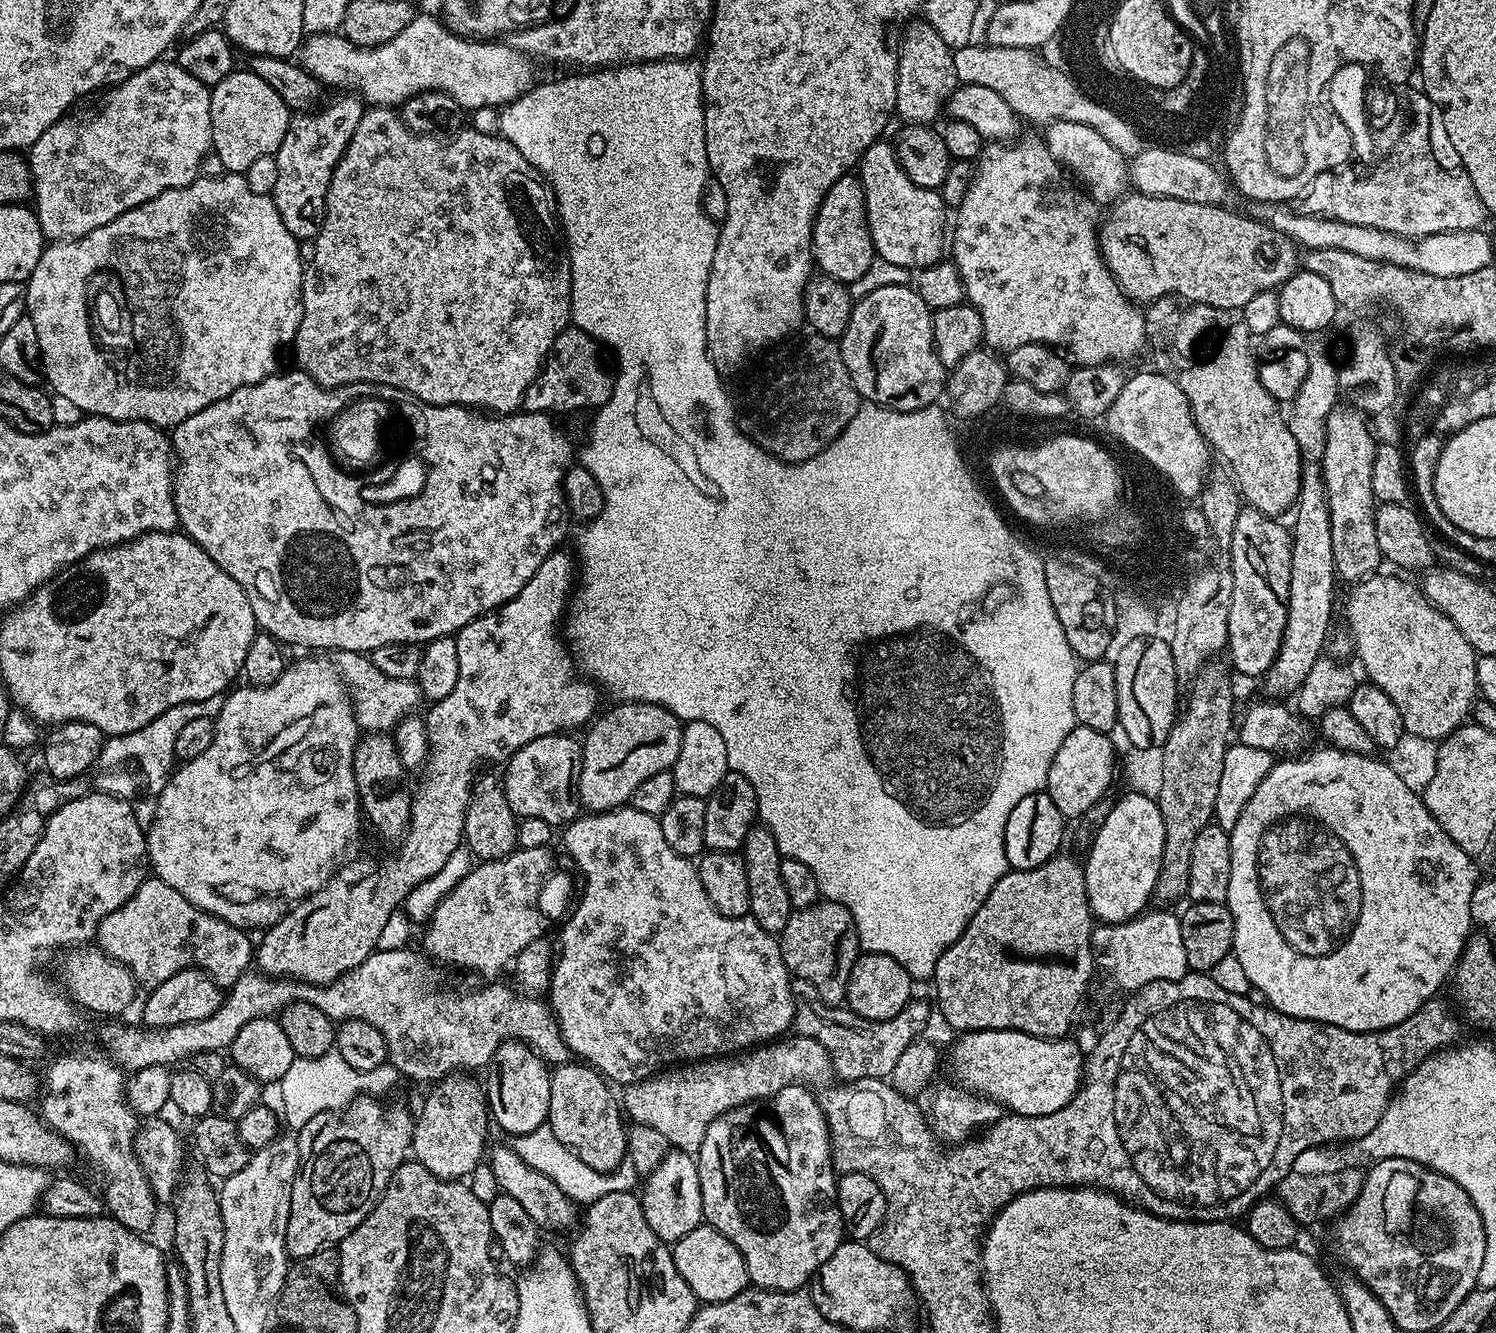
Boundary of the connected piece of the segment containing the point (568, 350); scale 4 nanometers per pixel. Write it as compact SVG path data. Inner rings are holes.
M568 325L553 342L551 356L544 368L527 388L523 396L523 409L530 413L559 416L584 407L589 410L600 408L611 398L615 384L615 371L610 370L601 351L601 345L588 332L576 325Z

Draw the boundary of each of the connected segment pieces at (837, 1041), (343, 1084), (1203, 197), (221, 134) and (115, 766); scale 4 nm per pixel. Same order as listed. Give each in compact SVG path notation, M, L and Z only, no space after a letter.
M812 998L809 1004L797 1003L794 1028L799 1035L809 1036L822 1044L828 1052L831 1070L840 1075L841 1081L852 1081L867 1076L871 1079L891 1077L894 1062L898 1062L902 1050L906 1050L906 1046L910 1046L910 1042L925 1031L927 1024L928 1008L919 998L913 999L897 1016L889 1020L867 1020L854 1014L847 1006L829 1006L818 998Z
M335 1050L322 1054L322 1058L297 1056L294 1062L290 1062L290 1070L286 1070L284 1077L278 1081L283 1123L287 1127L289 1124L292 1130L299 1130L306 1126L306 1122L310 1122L310 1118L323 1112L340 1112L365 1094L376 1098L383 1097L383 1092L390 1091L396 1080L398 1081L397 1070L387 1062L369 1072L359 1072Z
M1170 146L1164 148L1150 148L1145 147L1138 155L1131 157L1129 163L1129 179L1131 183L1137 188L1143 195L1150 196L1164 196L1178 198L1182 201L1198 202L1199 204L1218 204L1223 205L1227 200L1229 185L1225 180L1225 177L1208 162L1203 162L1202 159L1182 152L1179 154L1176 149Z
M234 70L222 82L211 85L210 91L210 126L212 127L212 152L220 159L220 164L225 173L244 174L255 166L259 160L275 157L276 152L282 146L282 138L286 138L286 130L290 119L290 110L282 98L258 74L251 70Z
M219 695L214 698L206 698L202 702L186 702L182 706L170 706L170 710L166 710L166 714L162 714L158 718L154 718L154 722L142 726L142 730L107 737L100 751L98 761L100 773L96 776L96 784L94 780L95 791L105 792L111 796L132 798L136 792L136 776L134 773L128 772L128 767L136 764L137 770L148 779L148 788L152 794L159 794L166 786L168 777L172 775L174 765L177 763L174 742L178 742L178 734L181 732L182 726L187 726L194 718L219 717L223 705L224 696Z

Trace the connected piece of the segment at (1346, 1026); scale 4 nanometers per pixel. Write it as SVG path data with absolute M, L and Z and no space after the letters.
M1323 746L1317 752L1312 752L1309 756L1300 756L1297 760L1284 760L1273 763L1270 774L1266 774L1266 778L1262 778L1262 782L1258 786L1258 790L1254 790L1254 798L1250 798L1250 802L1246 802L1246 810L1242 810L1242 818L1238 818L1238 822L1230 830L1230 890L1228 891L1228 899L1226 901L1230 914L1234 918L1234 942L1232 943L1232 952L1234 960L1240 963L1240 968L1244 971L1244 976L1265 996L1267 1007L1275 1008L1277 1012L1293 1016L1299 1020L1312 1020L1316 1024L1333 1024L1347 1032L1381 1032L1387 1028L1398 1026L1398 1022L1406 1022L1406 1018L1410 1018L1410 1014L1414 1014L1428 1000L1433 999L1437 995L1436 992L1440 987L1445 987L1446 981L1453 975L1457 962L1464 949L1464 943L1468 941L1470 933L1474 928L1472 919L1472 895L1478 883L1478 875L1476 876L1476 863L1473 857L1468 856L1460 849L1454 841L1451 840L1449 834L1442 826L1436 824L1435 818L1431 816L1430 810L1424 805L1421 793L1415 792L1402 782L1394 774L1394 770L1388 765L1387 759L1380 758L1376 760L1375 755L1363 756L1362 754L1354 754L1353 752L1343 752L1331 746Z

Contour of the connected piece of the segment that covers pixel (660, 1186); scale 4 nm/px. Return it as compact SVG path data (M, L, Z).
M668 1151L666 1158L658 1162L658 1170L650 1173L643 1184L644 1192L639 1193L639 1198L646 1222L650 1222L650 1230L654 1230L665 1244L677 1244L683 1236L690 1234L690 1230L700 1227L704 1220L702 1186L698 1182L698 1166L693 1153Z

